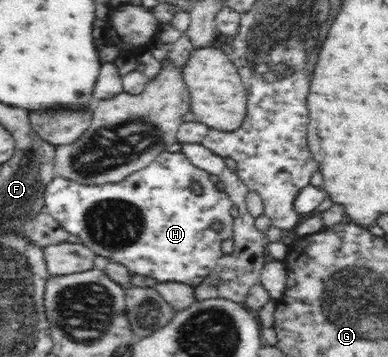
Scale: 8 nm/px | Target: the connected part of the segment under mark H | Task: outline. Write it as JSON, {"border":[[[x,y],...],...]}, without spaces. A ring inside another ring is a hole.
{"border":[[[164,151],[159,154],[153,162],[150,162],[145,166],[145,168],[136,170],[136,172],[128,174],[123,180],[117,182],[105,183],[104,185],[92,185],[57,176],[53,182],[50,182],[45,186],[44,199],[46,204],[44,210],[58,221],[59,226],[65,229],[65,232],[77,236],[80,240],[79,242],[87,246],[89,250],[92,250],[96,256],[106,258],[110,262],[113,260],[113,262],[125,266],[131,274],[136,274],[137,276],[143,276],[145,278],[152,278],[156,283],[177,282],[195,288],[213,272],[213,268],[217,266],[217,262],[224,256],[221,251],[221,242],[223,242],[225,238],[231,238],[233,230],[233,217],[230,212],[234,202],[229,198],[229,195],[225,191],[217,191],[213,184],[214,183],[209,179],[208,172],[205,172],[205,170],[193,164],[193,161],[189,160],[183,152],[175,153]],[[193,186],[201,186],[203,193],[195,194]],[[216,222],[221,223],[223,229],[215,230],[211,228],[211,225]]]}

